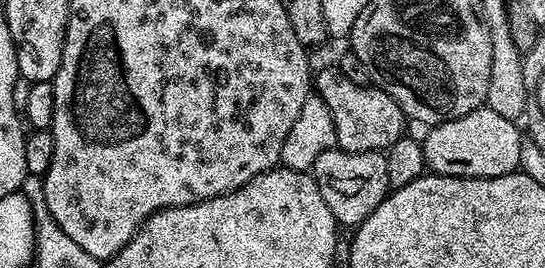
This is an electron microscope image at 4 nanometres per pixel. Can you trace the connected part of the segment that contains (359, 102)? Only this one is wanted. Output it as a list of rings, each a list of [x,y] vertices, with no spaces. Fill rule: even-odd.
[[[336,66],[325,67],[315,75],[315,94],[331,109],[335,121],[337,147],[342,151],[388,152],[406,134],[407,116],[400,105],[376,85],[361,86],[345,77]]]

